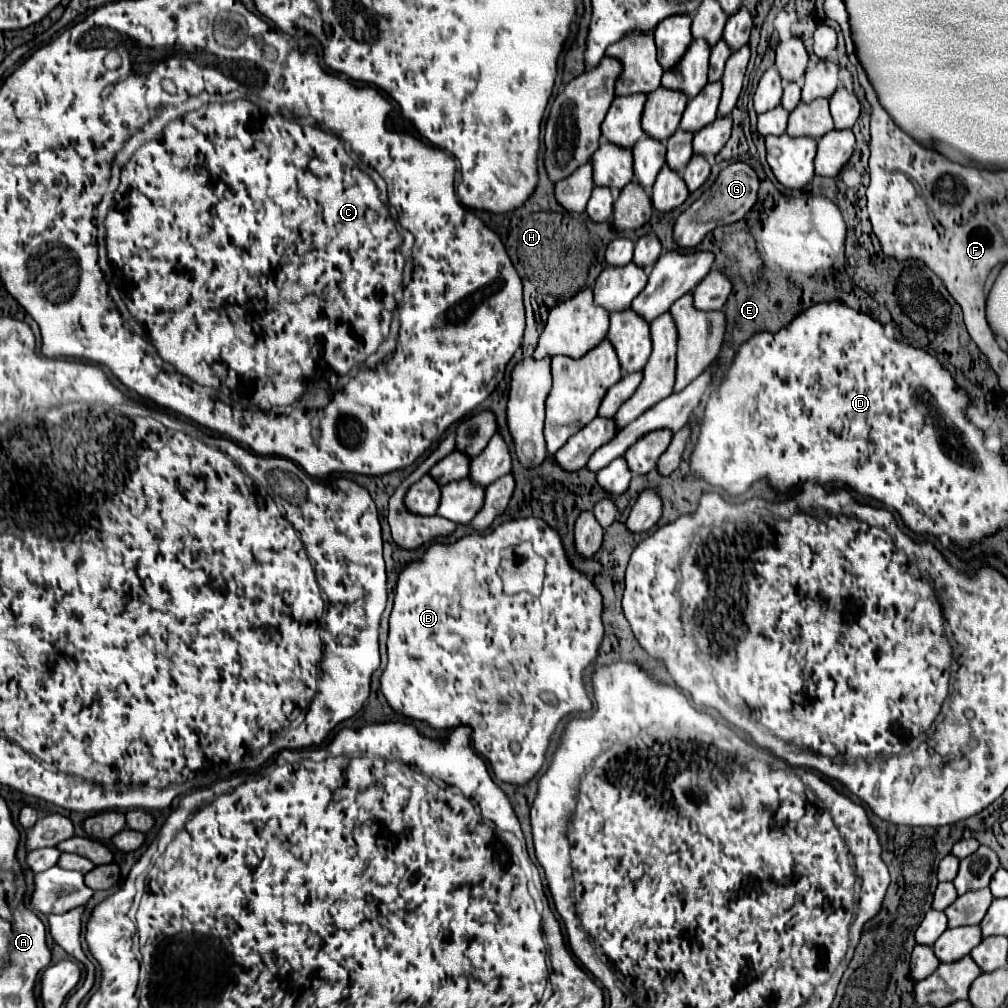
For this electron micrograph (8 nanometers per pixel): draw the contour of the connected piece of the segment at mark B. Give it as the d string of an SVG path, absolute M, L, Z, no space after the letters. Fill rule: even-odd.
M512 518L504 524L500 524L498 528L494 528L490 534L468 534L462 536L456 542L436 542L432 546L428 546L424 550L424 554L418 560L412 560L408 564L404 564L404 568L400 570L398 576L398 584L396 584L396 598L394 598L394 608L390 614L390 634L388 634L388 666L380 676L380 690L388 702L388 706L398 712L404 714L412 720L424 722L434 730L454 730L458 726L470 726L472 728L472 746L476 746L476 752L486 758L488 762L492 762L492 770L496 774L498 780L508 782L508 784L516 784L516 786L526 786L542 768L544 760L546 760L546 750L550 744L550 738L558 726L558 722L572 714L572 712L590 712L592 710L592 698L586 692L584 686L584 672L586 668L596 660L598 650L602 646L602 638L604 638L604 624L602 624L602 594L598 592L594 580L590 580L584 572L576 570L572 566L572 562L568 560L562 536L556 528L552 528L550 524L546 524L544 520L538 518ZM522 540L530 540L534 544L536 554L546 558L546 580L544 580L544 590L538 598L526 594L517 594L517 596L507 596L502 592L502 582L496 574L498 570L498 556L500 550L512 544L520 544Z

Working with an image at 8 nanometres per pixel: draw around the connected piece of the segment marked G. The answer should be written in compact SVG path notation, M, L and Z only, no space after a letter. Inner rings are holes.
M738 160L728 164L718 174L718 178L710 186L710 190L706 190L692 206L688 206L678 216L676 226L674 226L674 240L678 242L678 246L680 248L694 248L714 228L728 226L728 224L742 220L746 216L746 212L750 212L750 208L758 202L758 188L760 188L760 180L758 180L758 174L754 172L754 168L750 164L738 162Z

